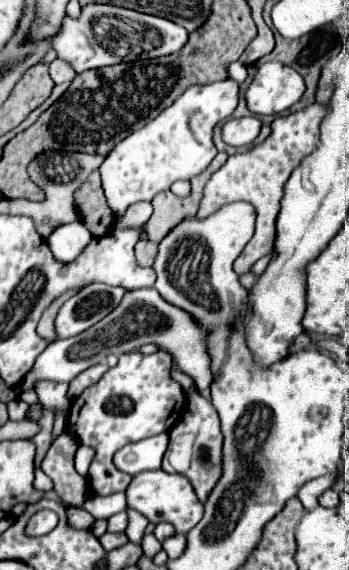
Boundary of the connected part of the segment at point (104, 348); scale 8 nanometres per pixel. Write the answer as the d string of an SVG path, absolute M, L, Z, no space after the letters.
M133 289L125 293L125 299L117 309L113 309L101 323L95 323L81 335L69 337L69 339L55 339L35 361L33 369L25 375L21 381L21 389L33 389L33 383L39 379L49 381L73 381L81 371L85 371L91 365L103 363L107 355L123 355L129 351L137 351L145 343L155 343L159 349L169 353L175 359L175 365L181 373L189 375L197 387L197 391L203 391L213 381L211 371L211 355L207 351L207 339L209 331L197 323L187 311L181 311L179 307L173 307L167 303L155 289Z

